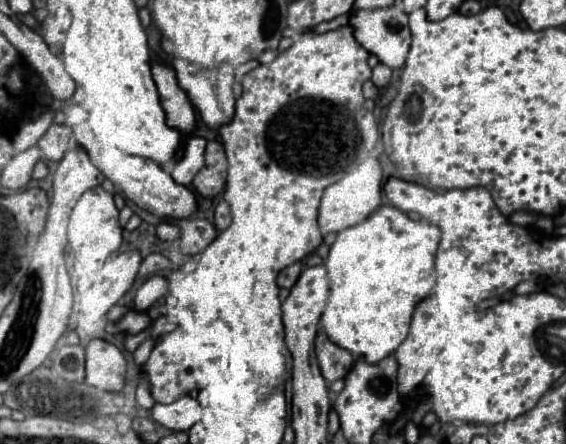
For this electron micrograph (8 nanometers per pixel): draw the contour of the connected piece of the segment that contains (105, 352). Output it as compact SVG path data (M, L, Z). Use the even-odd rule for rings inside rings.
M102 338L90 340L86 346L86 384L106 392L120 392L124 378L126 358L120 348Z

